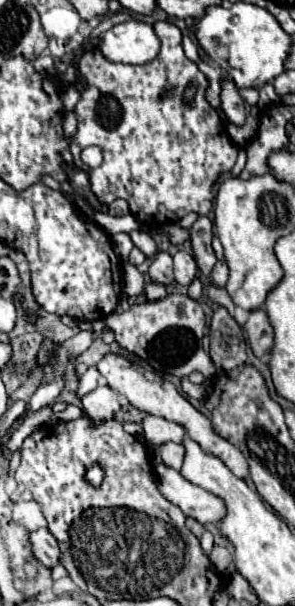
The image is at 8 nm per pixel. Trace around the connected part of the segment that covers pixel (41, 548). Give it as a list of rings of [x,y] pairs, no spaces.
[[[35,529],[29,533],[33,555],[45,567],[53,567],[59,561],[59,545],[47,529]]]

